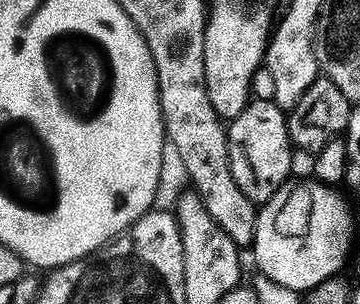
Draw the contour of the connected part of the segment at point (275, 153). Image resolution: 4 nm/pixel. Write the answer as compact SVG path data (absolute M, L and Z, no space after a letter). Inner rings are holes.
M251 99L240 111L240 115L229 118L226 131L228 143L228 159L232 167L232 179L236 179L236 187L248 195L255 203L265 203L276 195L285 181L291 180L290 173L290 132L286 126L287 110L282 109L274 101Z

